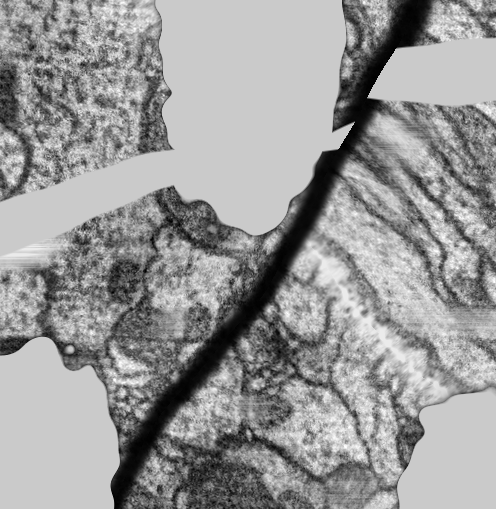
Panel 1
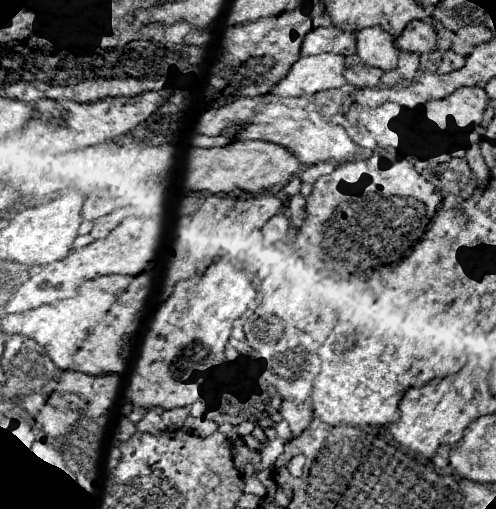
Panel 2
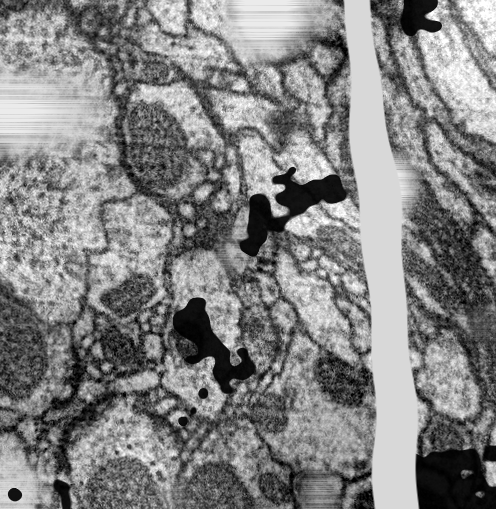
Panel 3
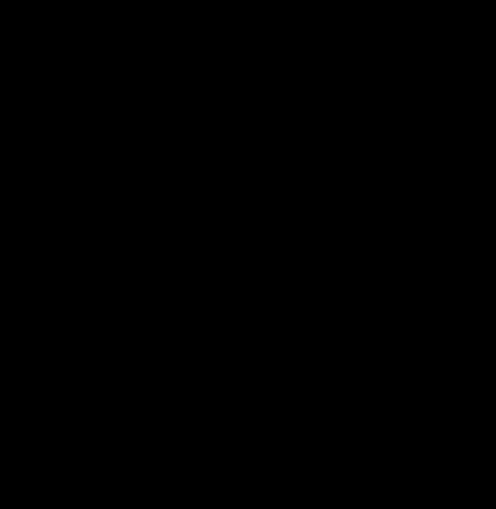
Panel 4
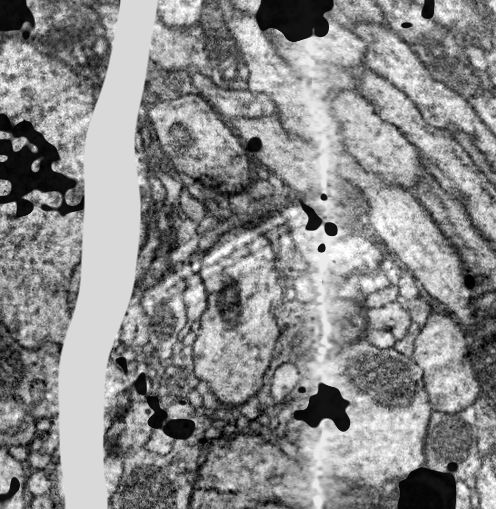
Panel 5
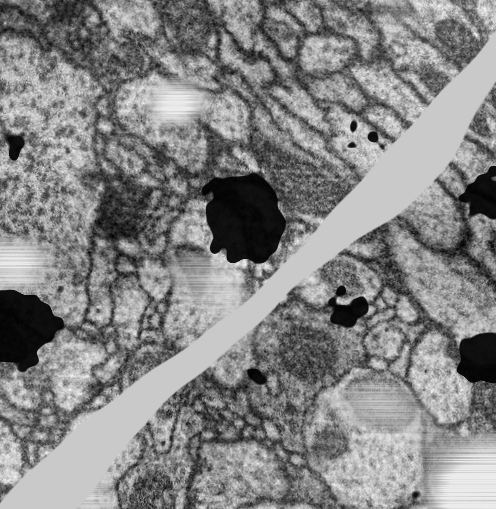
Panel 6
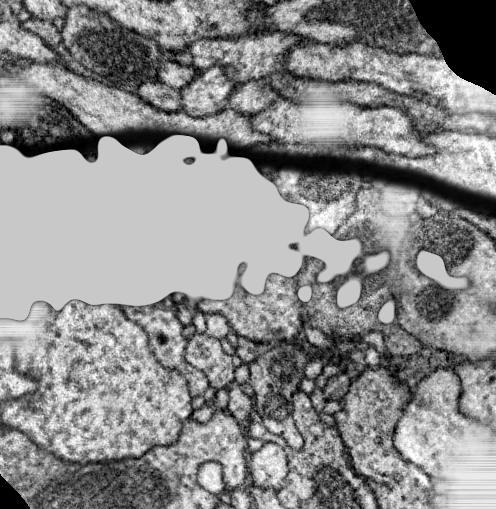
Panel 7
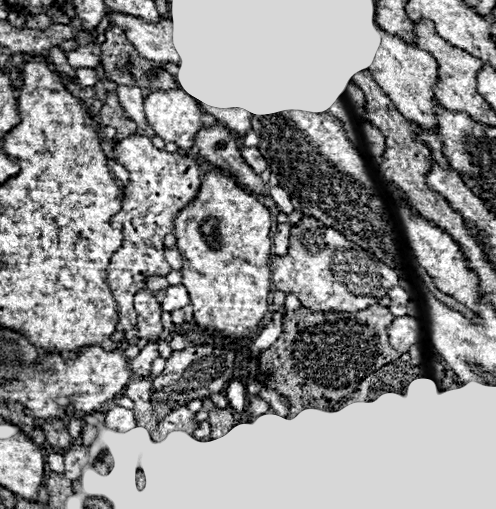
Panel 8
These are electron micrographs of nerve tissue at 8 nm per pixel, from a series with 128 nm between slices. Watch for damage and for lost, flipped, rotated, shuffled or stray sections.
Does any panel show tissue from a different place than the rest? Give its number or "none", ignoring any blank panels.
none

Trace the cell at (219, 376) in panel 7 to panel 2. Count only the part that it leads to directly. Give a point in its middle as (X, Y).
(283, 332)

